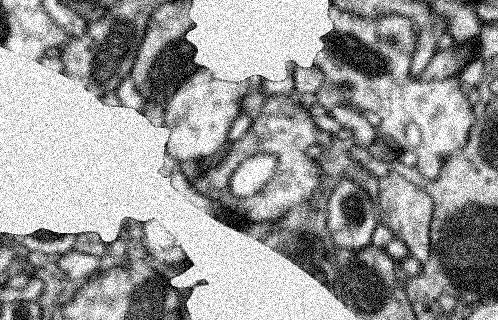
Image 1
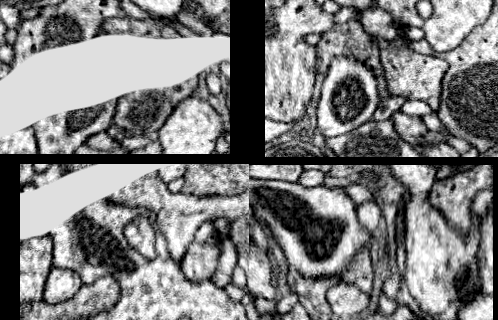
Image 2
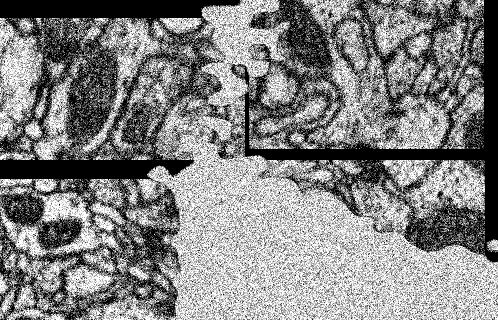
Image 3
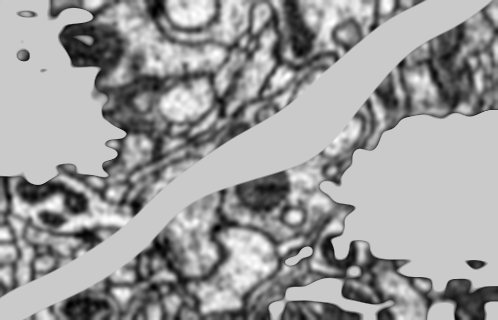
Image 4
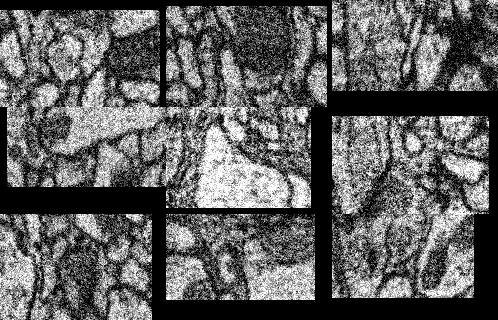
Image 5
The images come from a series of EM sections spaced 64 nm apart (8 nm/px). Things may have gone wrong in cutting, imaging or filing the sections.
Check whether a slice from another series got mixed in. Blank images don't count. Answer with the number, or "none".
5

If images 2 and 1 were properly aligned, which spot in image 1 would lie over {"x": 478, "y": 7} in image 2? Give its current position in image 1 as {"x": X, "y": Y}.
{"x": 458, "y": 133}

